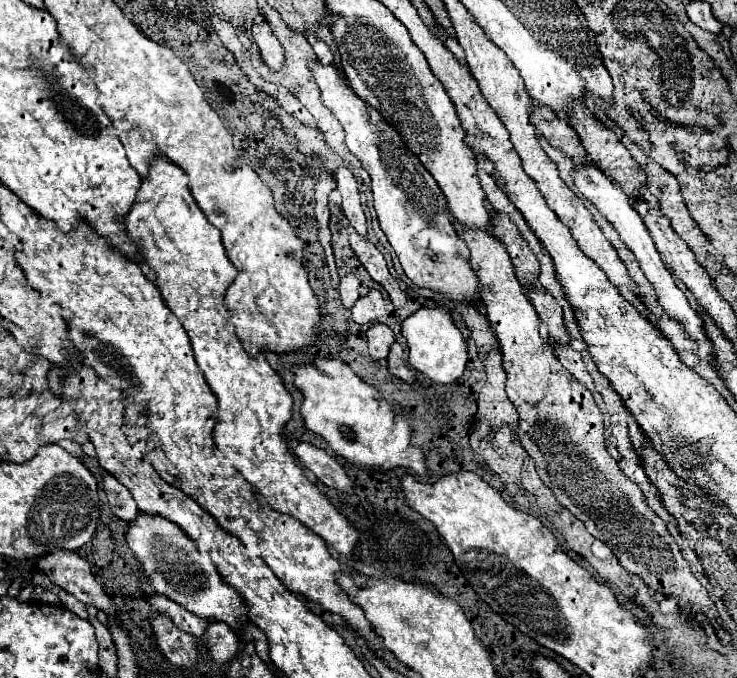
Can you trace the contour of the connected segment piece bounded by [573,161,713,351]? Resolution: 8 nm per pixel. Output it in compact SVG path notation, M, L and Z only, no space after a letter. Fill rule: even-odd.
M591 161L585 163L583 167L577 165L577 171L575 171L573 179L575 179L577 189L585 195L585 199L589 199L589 201L597 207L597 211L617 229L621 241L623 241L623 243L627 245L627 249L635 255L635 259L637 259L639 265L641 265L643 275L645 275L647 281L655 287L657 297L659 297L659 305L667 311L667 315L669 315L671 319L675 319L679 325L683 325L683 331L685 331L685 337L687 337L687 339L695 341L697 345L707 345L707 347L713 351L713 343L711 343L711 339L707 337L707 333L705 333L705 329L703 329L703 319L701 319L699 313L691 307L691 303L689 303L685 291L677 287L673 275L671 275L671 273L667 271L667 267L663 265L663 261L661 261L661 257L659 257L659 253L657 253L657 249L655 249L655 243L653 243L653 239L651 239L647 227L643 225L641 215L635 211L631 199L627 199L627 195L623 195L623 191L619 191L619 187L615 187L615 183L611 183L611 179L607 179L607 177L603 175L603 171L599 171L599 169L595 167L595 163L591 163Z

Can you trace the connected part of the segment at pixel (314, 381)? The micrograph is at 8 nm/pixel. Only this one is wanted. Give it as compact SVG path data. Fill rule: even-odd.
M317 357L311 363L295 363L291 369L295 387L303 393L301 415L307 429L321 435L337 455L365 467L407 467L421 477L427 475L423 451L409 445L409 423L405 419L399 423L389 403L379 397L375 387L359 379L347 363L331 357Z

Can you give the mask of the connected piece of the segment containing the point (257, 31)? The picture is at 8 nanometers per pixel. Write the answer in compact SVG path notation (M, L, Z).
M255 23L251 31L253 31L253 39L259 47L263 63L273 71L283 71L283 67L285 67L285 49L277 41L277 37L271 33L271 27L267 23Z

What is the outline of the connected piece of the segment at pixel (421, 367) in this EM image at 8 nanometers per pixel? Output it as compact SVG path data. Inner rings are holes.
M421 307L417 313L413 313L401 323L401 333L409 345L411 367L427 375L431 381L449 385L463 375L465 363L467 363L467 343L445 309Z

